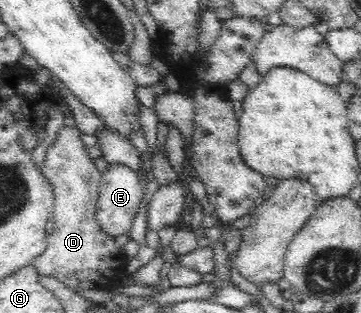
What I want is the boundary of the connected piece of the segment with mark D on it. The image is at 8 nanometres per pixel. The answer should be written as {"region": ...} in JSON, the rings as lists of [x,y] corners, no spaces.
{"region":[[[76,123],[72,127],[63,124],[59,128],[55,141],[47,147],[41,170],[54,189],[55,203],[52,213],[54,228],[50,236],[46,237],[44,253],[39,255],[32,264],[37,267],[40,275],[56,278],[68,288],[83,287],[107,291],[114,288],[119,275],[125,272],[126,261],[114,239],[101,234],[97,229],[95,211],[102,173],[97,170],[94,159],[87,153],[87,146],[81,140],[81,132]]]}

